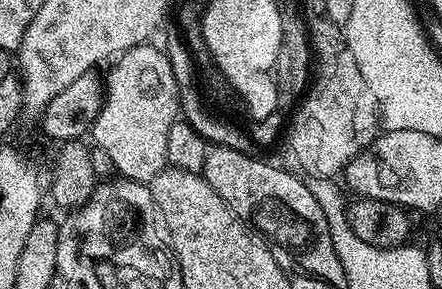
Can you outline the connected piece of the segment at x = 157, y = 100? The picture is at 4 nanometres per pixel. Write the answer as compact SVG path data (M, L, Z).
M143 43L121 54L110 67L110 74L104 77L102 109L92 126L93 144L108 151L121 176L149 183L160 170L167 168L168 131L180 117L180 88L173 77L172 64L159 46L157 49L154 43Z

